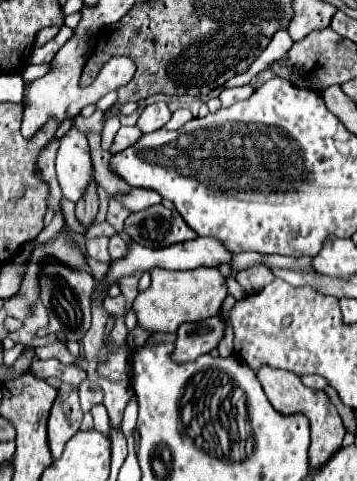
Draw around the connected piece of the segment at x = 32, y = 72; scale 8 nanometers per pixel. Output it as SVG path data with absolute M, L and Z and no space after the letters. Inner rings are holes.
M46 62L46 64L40 64L40 66L28 66L28 68L22 72L24 86L28 86L30 82L34 82L34 78L40 78L40 76L44 76L44 74L46 74L50 68L52 68L52 64L50 64L50 62Z

